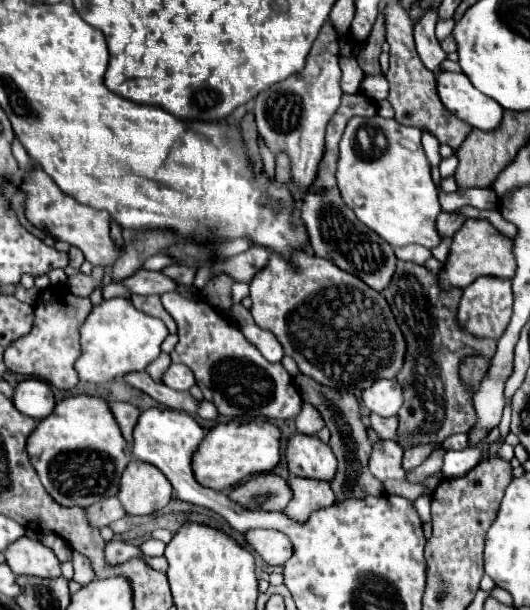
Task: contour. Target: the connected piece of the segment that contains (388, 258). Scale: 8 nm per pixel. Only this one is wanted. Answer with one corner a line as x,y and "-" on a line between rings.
362,92
356,94
344,94
342,96
342,104
338,108
338,112
332,116
330,124
328,124
328,132
326,132
326,150
324,156
320,160
320,168
316,174
314,184
304,192
304,200
300,202
300,216
302,222
308,230
310,236
310,246
314,250
316,256
334,262
338,268
358,276
360,280
364,280
370,288
382,292
396,268
396,256
392,246
382,240
374,230
366,228
366,224
362,224
354,212
350,208
346,208
346,202
342,200
340,192
338,192
338,184
334,180
334,170
338,164
338,140
344,134
346,122
352,116
374,116
376,114
376,104

